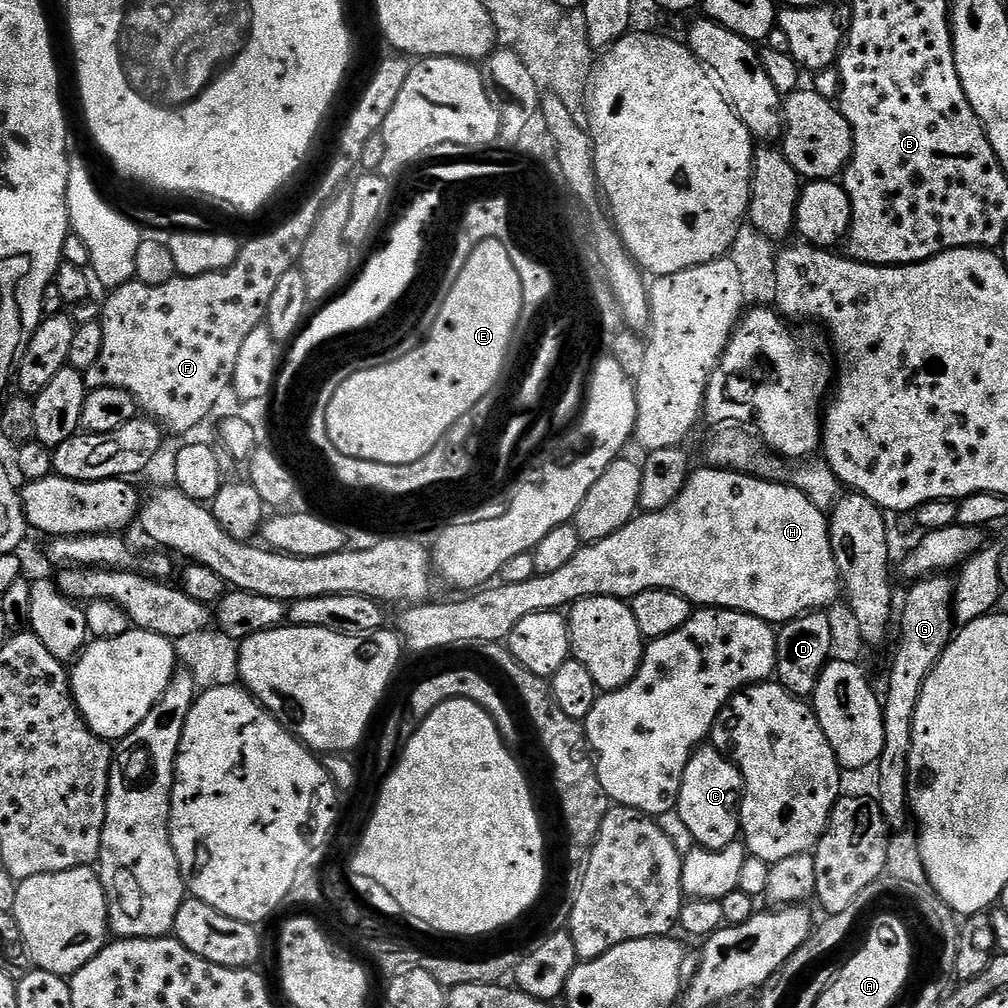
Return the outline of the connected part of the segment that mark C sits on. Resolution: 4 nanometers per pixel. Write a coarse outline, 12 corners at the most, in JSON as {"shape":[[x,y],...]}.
{"shape":[[711,746],[690,758],[675,811],[701,848],[737,843],[744,779]]}

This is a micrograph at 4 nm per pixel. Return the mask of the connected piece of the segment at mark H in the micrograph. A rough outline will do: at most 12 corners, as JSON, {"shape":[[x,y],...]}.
{"shape":[[700,468],[566,566],[405,607],[412,652],[661,588],[779,626],[841,599],[828,516]]}

